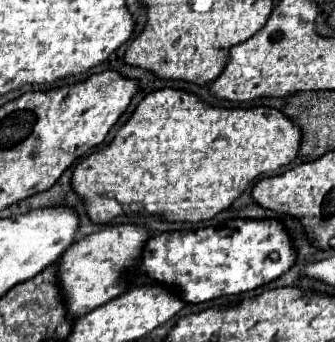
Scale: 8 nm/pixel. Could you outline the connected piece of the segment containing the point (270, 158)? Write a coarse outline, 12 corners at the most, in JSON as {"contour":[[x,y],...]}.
{"contour":[[146,94],[74,168],[94,224],[226,210],[290,164],[280,110]]}

